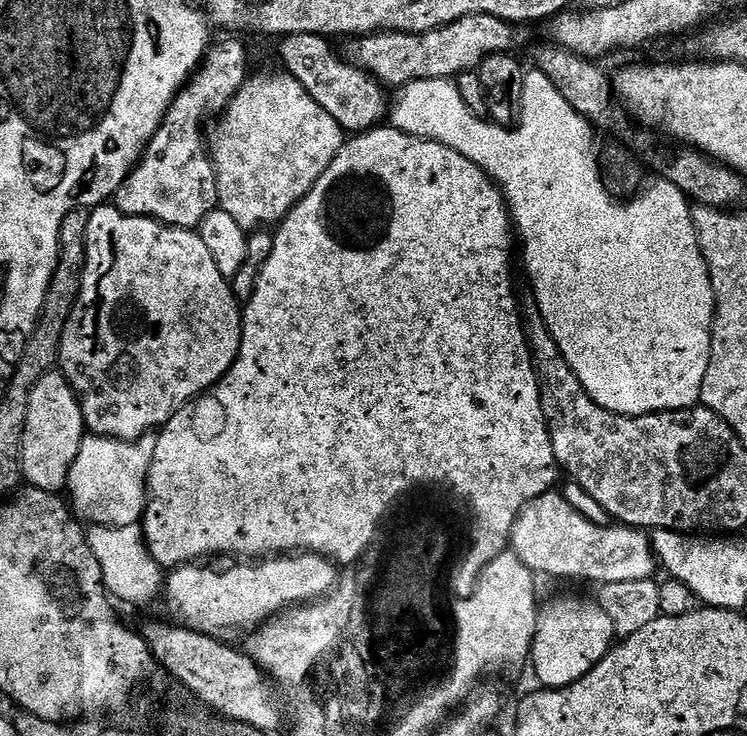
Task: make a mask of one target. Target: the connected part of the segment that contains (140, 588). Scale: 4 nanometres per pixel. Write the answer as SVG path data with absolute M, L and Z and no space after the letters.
M140 524L134 526L92 526L87 529L90 550L102 566L104 591L113 601L124 604L148 604L160 600L166 583L165 573L160 563L152 557L148 545L144 543L144 530Z

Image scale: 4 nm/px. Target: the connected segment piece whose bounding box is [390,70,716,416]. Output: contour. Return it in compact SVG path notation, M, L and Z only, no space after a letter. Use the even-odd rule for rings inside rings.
M535 70L524 73L524 89L522 90L522 114L518 123L510 128L502 128L491 122L480 122L468 109L466 102L462 102L462 94L458 94L455 83L447 80L415 80L399 89L400 96L390 108L391 127L399 132L405 132L411 136L423 136L426 140L437 140L440 144L450 146L462 154L462 158L470 158L491 178L504 194L504 201L508 203L508 214L512 218L518 240L524 243L524 268L532 279L531 295L535 296L542 318L554 334L554 342L558 342L558 350L570 362L570 370L578 374L578 382L606 410L610 410L619 416L644 416L648 412L677 412L680 408L691 408L699 401L702 390L702 378L706 378L706 366L710 366L710 350L712 349L712 316L716 312L716 299L712 293L712 279L708 273L708 262L705 260L702 250L698 246L696 227L692 221L693 205L687 196L674 186L674 182L657 178L652 185L641 187L627 202L612 195L604 186L602 179L602 160L596 157L596 136L593 125L583 120L554 90L554 82L546 78L546 74ZM475 124L480 124L476 132L468 132Z

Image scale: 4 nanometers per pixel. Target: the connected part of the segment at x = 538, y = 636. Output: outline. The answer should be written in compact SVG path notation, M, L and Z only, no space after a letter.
M556 596L539 609L536 633L532 643L530 669L541 680L545 689L568 688L578 682L614 647L617 639L610 614L602 610L595 599L583 600L580 596Z

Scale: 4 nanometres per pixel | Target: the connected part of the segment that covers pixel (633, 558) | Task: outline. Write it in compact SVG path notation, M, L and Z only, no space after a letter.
M556 490L534 498L519 512L512 527L510 548L529 570L541 577L593 580L596 586L650 580L658 572L658 561L647 531L590 522L590 518L578 514Z

